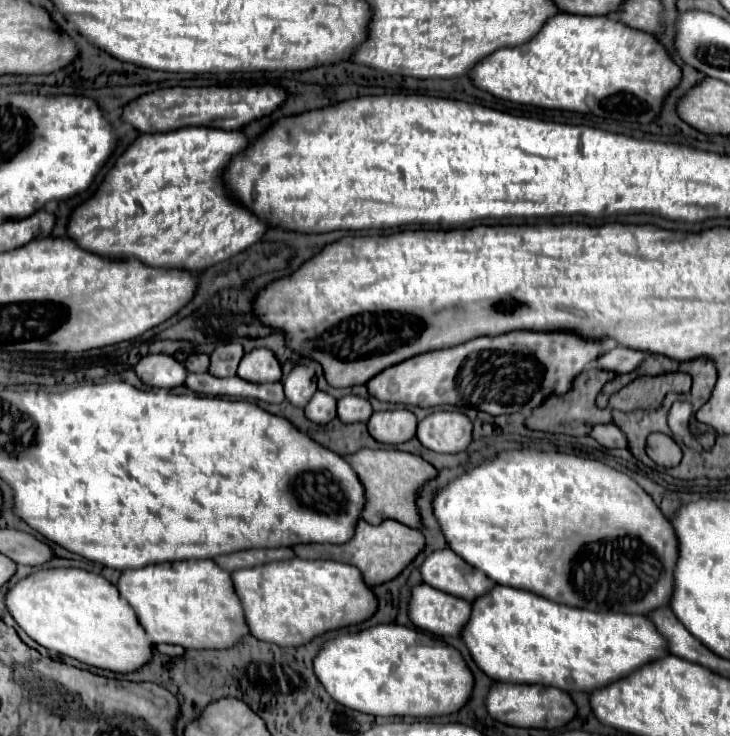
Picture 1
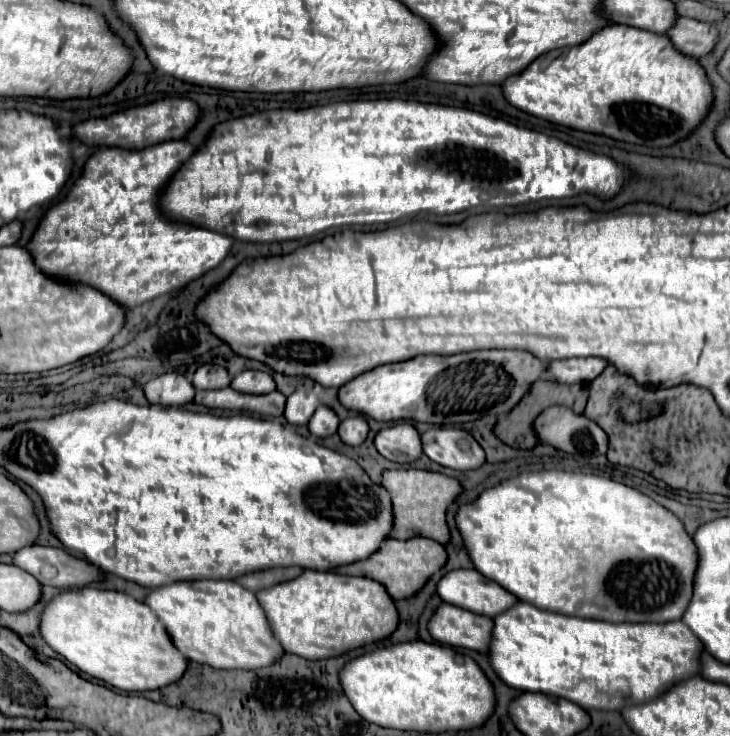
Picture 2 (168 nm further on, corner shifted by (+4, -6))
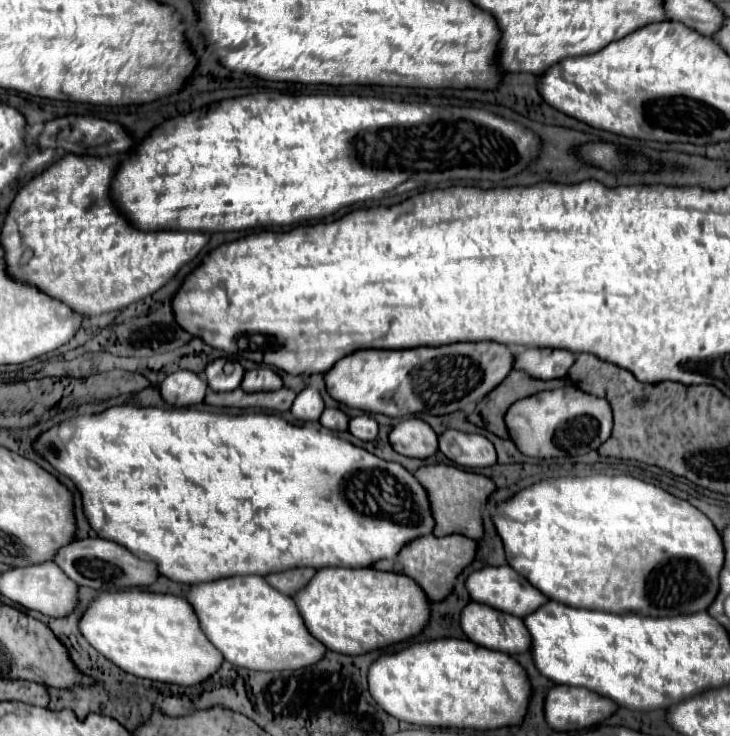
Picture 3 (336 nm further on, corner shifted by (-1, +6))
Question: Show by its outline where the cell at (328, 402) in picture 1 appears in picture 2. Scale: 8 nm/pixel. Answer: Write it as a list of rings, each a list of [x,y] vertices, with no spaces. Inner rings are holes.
[[[319,406],[315,410],[315,414],[311,416],[307,426],[309,426],[311,434],[315,434],[319,438],[325,438],[325,436],[331,436],[331,434],[337,432],[339,418],[337,418],[337,414],[329,406]]]

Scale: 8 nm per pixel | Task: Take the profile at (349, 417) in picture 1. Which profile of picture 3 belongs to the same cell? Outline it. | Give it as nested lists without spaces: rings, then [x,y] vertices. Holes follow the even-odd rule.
[[[362,414],[362,416],[356,416],[350,420],[350,428],[348,428],[356,438],[368,442],[368,440],[374,440],[378,436],[378,424],[372,416],[368,414]]]

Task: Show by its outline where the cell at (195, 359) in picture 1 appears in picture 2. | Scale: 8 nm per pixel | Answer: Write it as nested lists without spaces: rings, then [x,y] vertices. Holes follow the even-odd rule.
[[[203,364],[193,374],[193,386],[197,390],[217,390],[217,388],[229,386],[229,382],[231,382],[231,376],[227,374],[227,370],[215,364]]]

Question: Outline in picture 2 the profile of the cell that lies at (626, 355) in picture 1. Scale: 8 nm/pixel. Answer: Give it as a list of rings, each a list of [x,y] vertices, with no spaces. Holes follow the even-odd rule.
[[[569,358],[569,360],[553,360],[549,364],[549,372],[561,384],[587,384],[595,380],[607,362],[603,358]]]

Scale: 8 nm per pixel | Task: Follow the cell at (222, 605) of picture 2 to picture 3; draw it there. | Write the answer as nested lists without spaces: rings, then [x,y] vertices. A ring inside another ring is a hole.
[[[232,576],[196,584],[186,594],[186,600],[194,606],[210,642],[234,666],[264,672],[298,670],[318,664],[326,654],[326,646],[308,632],[296,602],[276,588],[270,588],[262,576]]]

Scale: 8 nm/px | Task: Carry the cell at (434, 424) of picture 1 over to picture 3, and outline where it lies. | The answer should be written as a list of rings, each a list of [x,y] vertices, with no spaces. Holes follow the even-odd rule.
[[[446,430],[440,436],[440,452],[466,468],[488,468],[496,464],[496,450],[482,434]]]

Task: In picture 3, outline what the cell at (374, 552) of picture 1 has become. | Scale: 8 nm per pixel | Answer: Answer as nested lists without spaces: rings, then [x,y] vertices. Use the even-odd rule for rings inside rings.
[[[422,536],[416,538],[414,542],[410,542],[408,546],[402,548],[402,552],[394,558],[394,560],[380,560],[374,564],[376,570],[390,570],[390,572],[398,572],[398,574],[406,574],[410,578],[414,578],[424,592],[428,594],[428,598],[432,602],[442,602],[444,598],[448,598],[454,590],[456,578],[462,574],[462,570],[474,562],[476,558],[476,540],[466,538],[466,536],[444,536],[444,538],[436,538],[436,536]],[[454,570],[454,574],[452,574]],[[436,576],[438,576],[438,584],[436,584]]]

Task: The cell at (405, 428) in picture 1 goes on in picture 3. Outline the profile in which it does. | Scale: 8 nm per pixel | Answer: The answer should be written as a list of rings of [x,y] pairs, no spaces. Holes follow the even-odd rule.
[[[408,418],[392,428],[390,444],[402,456],[424,460],[438,450],[438,434],[424,420]]]

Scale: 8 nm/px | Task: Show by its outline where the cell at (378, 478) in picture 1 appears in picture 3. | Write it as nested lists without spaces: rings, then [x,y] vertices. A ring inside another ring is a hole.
[[[434,464],[434,466],[424,466],[414,472],[418,476],[420,484],[428,490],[430,504],[432,504],[432,514],[436,518],[436,528],[434,536],[450,536],[450,534],[464,534],[474,540],[484,538],[484,526],[482,526],[482,506],[490,498],[490,494],[496,490],[496,484],[492,478],[466,472],[454,466],[446,464]]]

